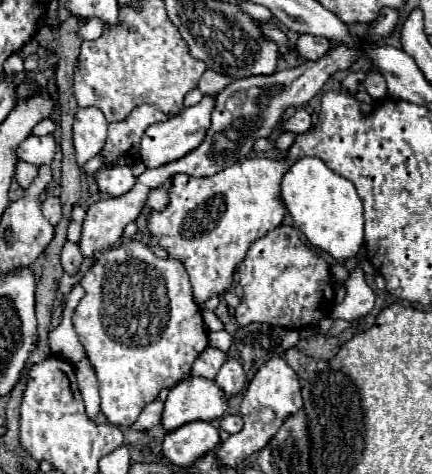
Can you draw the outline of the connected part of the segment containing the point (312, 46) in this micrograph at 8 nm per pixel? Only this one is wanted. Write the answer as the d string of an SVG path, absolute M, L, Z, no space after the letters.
M299 35L295 41L295 53L299 59L319 59L329 51L331 43L325 37L313 37L313 35Z

